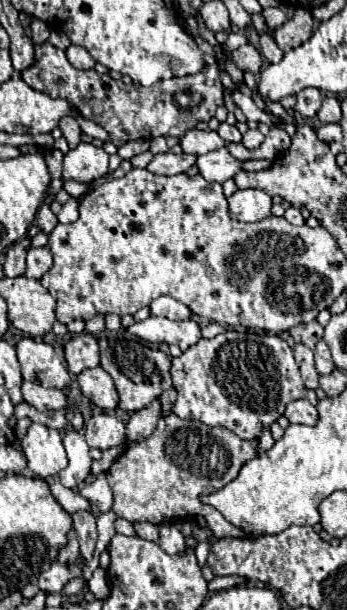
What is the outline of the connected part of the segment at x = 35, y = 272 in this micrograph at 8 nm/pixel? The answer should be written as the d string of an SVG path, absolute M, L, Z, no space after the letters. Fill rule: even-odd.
M33 248L27 252L27 268L25 268L25 276L27 278L41 278L47 270L49 264L53 264L53 258L49 256L49 248Z

